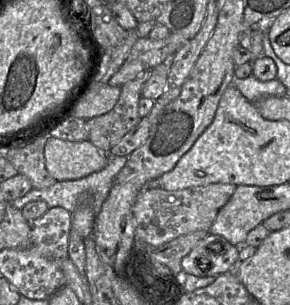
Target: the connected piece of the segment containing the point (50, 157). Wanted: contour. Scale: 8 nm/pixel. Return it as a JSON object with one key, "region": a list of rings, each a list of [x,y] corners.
{"region":[[[50,137],[44,146],[45,167],[56,181],[76,180],[102,170],[109,153],[89,141],[71,142]]]}

